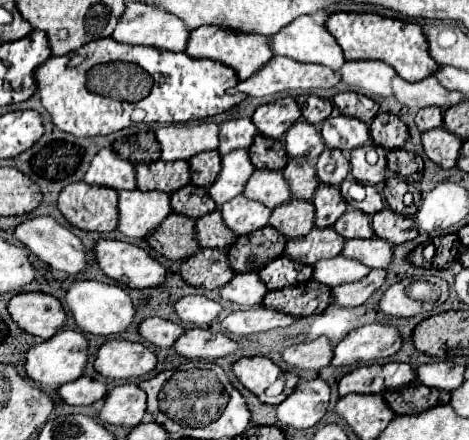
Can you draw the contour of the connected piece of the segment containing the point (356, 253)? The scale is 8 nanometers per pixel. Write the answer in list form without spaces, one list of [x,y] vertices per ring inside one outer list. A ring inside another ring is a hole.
[[[381,238],[369,240],[347,240],[343,256],[359,260],[369,268],[389,268],[393,264],[393,246]]]

